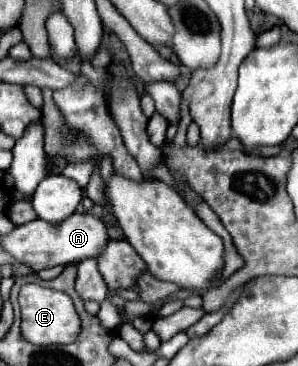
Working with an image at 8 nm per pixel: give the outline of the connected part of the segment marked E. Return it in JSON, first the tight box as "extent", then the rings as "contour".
{"extent":[19,284,80,345],"contour":[[[26,284],[19,292],[21,309],[21,335],[34,345],[54,345],[54,343],[72,343],[80,333],[80,317],[70,301],[68,293],[46,289],[45,287]]]}

